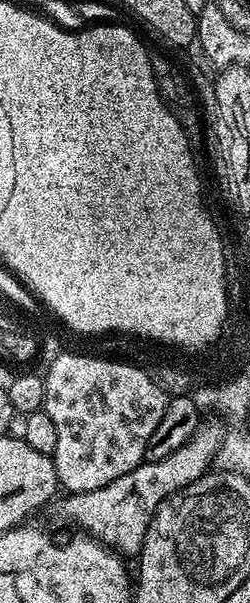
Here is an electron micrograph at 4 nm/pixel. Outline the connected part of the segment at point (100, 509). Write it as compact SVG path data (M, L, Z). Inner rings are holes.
M219 421L198 423L193 437L183 446L179 446L179 450L167 454L167 458L142 462L135 470L123 474L123 478L115 478L115 482L99 486L99 490L66 495L66 500L56 501L57 512L63 519L78 524L81 527L78 529L84 530L94 540L101 541L126 557L136 557L141 551L147 526L151 526L155 510L171 494L183 490L183 486L195 482L210 471L211 465L217 459L222 439L223 427L221 428Z

